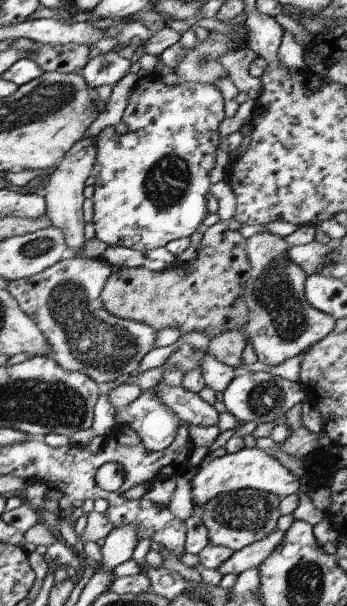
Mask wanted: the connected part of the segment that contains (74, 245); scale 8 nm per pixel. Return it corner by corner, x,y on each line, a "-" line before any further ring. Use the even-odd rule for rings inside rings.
96,136
80,138
63,155
62,161
49,175
47,184
43,189
42,196
45,201
46,216
63,233
63,241
66,249
66,256
78,256
76,251
85,241
83,239
83,220
82,220
82,189
84,181
90,176
90,172
97,154

